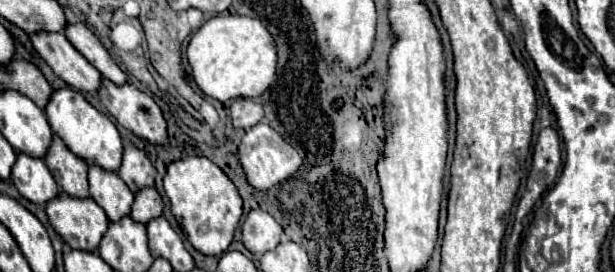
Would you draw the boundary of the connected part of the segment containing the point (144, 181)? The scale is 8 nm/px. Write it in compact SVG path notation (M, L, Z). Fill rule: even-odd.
M128 146L128 148L124 148L124 160L122 160L122 166L118 170L118 176L136 194L142 188L154 186L156 170L142 150Z

